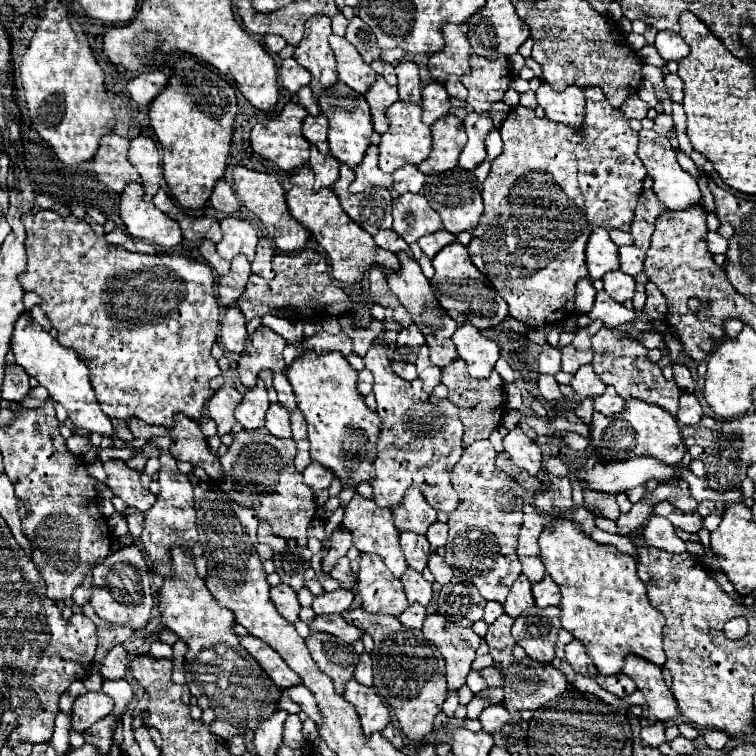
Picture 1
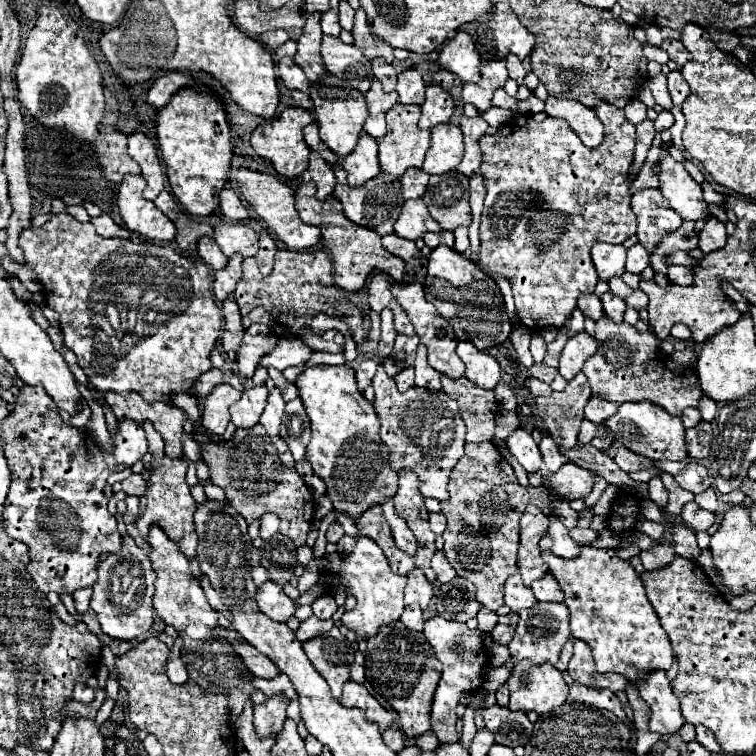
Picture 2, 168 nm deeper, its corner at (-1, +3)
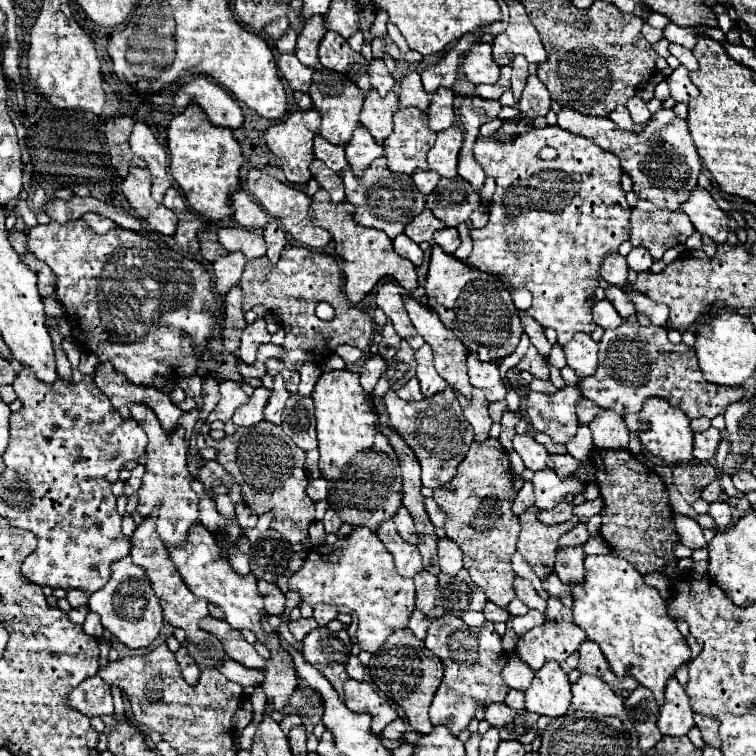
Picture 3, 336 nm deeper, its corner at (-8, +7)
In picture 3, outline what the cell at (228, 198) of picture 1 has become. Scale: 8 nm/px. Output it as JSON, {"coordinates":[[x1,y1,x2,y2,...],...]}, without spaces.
{"coordinates":[[238,191,232,197,232,207,234,219,246,229,262,229,268,223,266,211,262,211,262,207,256,205,244,191]]}

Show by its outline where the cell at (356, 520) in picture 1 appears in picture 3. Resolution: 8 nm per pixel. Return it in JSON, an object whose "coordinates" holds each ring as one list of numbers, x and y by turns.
{"coordinates":[[386,521,380,531,378,531,380,541,386,545,386,549,392,553,394,557,394,565,398,569,398,573,402,577,414,577,416,573,422,571,422,561,420,561,420,553,416,549,416,545,406,543,398,531,394,521]]}

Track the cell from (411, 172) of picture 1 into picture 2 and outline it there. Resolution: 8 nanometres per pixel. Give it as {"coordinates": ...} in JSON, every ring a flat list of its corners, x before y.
{"coordinates":[[409,167,405,171,405,175,401,175,401,191,403,191,403,197,405,199,417,199,423,195,425,187,427,187,427,181,429,181,429,175,421,169,415,169,415,167]]}

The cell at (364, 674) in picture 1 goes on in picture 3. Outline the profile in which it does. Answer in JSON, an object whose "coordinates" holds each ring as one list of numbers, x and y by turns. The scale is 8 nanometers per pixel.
{"coordinates":[[350,657,348,659,348,663,346,663,346,671,348,671,348,675,352,677,352,679,356,679,356,681,362,681,364,679,364,665,360,663,360,659,358,657]]}

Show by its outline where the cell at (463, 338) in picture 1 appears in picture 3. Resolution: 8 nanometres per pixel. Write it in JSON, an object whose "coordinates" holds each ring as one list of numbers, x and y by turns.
{"coordinates":[[468,355,468,375,470,383,476,389,482,389,488,403,502,401,506,397,506,389,502,385,502,375,496,363,484,363,478,357]]}

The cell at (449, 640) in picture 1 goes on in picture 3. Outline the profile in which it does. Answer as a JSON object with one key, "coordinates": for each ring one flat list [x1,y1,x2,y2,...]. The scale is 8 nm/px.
{"coordinates":[[442,615,430,623,424,645,440,657,444,665,442,683,430,705,432,725,446,725,450,733,458,737,460,731,468,729,468,723,474,719,480,705,490,705,496,701,502,703,506,699,510,687,502,679,502,669,508,663,508,655,502,649,502,639,490,621,482,627,468,627,460,617]]}

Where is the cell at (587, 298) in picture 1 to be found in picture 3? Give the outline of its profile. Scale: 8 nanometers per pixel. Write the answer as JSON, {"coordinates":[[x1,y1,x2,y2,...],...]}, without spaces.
{"coordinates":[[602,299,592,307,594,323,604,327,604,329,616,329,622,325,622,317,616,313,616,309,610,305,610,301]]}

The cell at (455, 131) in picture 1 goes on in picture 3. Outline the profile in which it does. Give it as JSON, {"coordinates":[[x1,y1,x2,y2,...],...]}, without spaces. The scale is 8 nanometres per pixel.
{"coordinates":[[450,127,444,133,438,133,434,147,428,151,428,165,440,177,456,177,456,161,464,141,460,127]]}

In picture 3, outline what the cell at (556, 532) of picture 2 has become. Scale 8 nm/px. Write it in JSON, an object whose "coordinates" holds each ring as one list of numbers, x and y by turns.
{"coordinates":[[564,547,556,555,554,571,558,573,560,581,566,585,580,585,584,583,584,565,582,565,582,547]]}

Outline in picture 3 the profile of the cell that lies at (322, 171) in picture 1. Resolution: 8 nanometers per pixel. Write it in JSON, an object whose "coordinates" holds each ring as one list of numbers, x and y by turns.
{"coordinates":[[314,159,310,165,312,177,318,181,322,189,326,189,332,197,332,203,342,203,344,201,344,187,342,187,342,177,338,173,332,173,320,159]]}

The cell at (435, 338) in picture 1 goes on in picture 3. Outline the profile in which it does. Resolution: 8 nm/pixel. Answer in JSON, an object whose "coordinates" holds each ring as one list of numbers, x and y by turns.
{"coordinates":[[406,295,406,297,404,297,404,305,406,305,406,311,408,311,408,315,410,315,412,325,416,327,416,331,424,337,424,341,426,341,426,343,432,347,432,351,434,351,434,367,436,367,438,375,440,375,450,387,454,387,456,391,460,391,466,399,472,397,472,385,470,385,468,373,466,373,466,357,468,357,468,353,466,353,464,345,460,345,460,341,456,339,456,335,454,335,450,329,446,329,446,327,440,323,440,319,436,319,436,313,432,313,430,309,426,309,426,305,418,303,412,295]]}

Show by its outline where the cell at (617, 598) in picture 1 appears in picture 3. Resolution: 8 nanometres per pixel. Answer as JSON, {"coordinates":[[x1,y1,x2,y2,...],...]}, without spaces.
{"coordinates":[[588,555,584,559,586,567,586,581,580,585,580,589,572,589,574,593,574,623,586,631,588,639,596,641,606,655,612,671,618,677,634,677,640,685,650,689,654,693,654,699,658,705,664,701,664,689,666,681,686,663,692,661,692,651,678,631,674,619,666,611,666,601,660,597,660,593,654,587,648,587,642,579,642,575,622,557,616,555]]}

